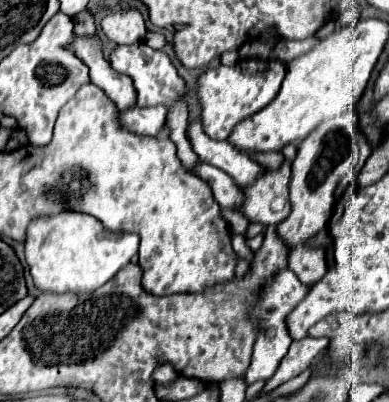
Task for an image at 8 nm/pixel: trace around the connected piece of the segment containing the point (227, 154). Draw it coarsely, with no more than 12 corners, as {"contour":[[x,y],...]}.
{"contour":[[200,121],[188,127],[196,155],[238,185],[252,185],[266,167],[226,141],[212,141]]}

